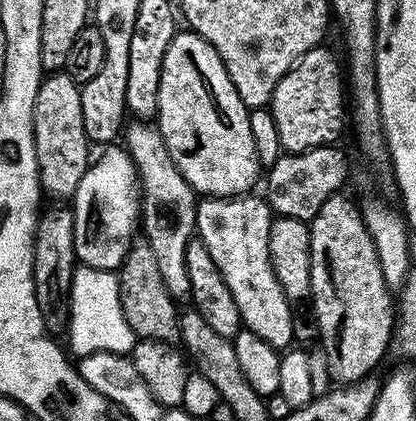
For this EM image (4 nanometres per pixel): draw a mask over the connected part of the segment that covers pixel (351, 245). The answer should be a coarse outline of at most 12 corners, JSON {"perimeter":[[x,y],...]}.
{"perimeter":[[359,205],[310,220],[310,292],[333,373],[370,378],[396,298]]}

